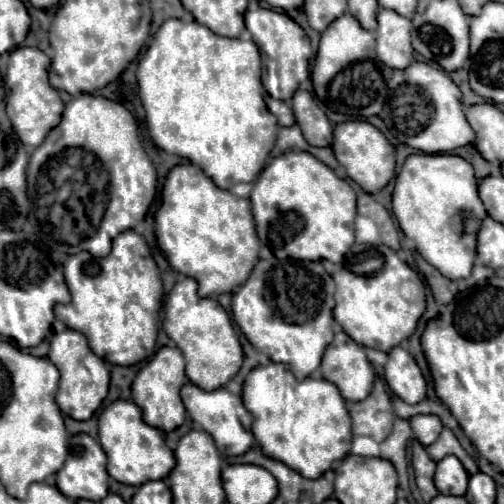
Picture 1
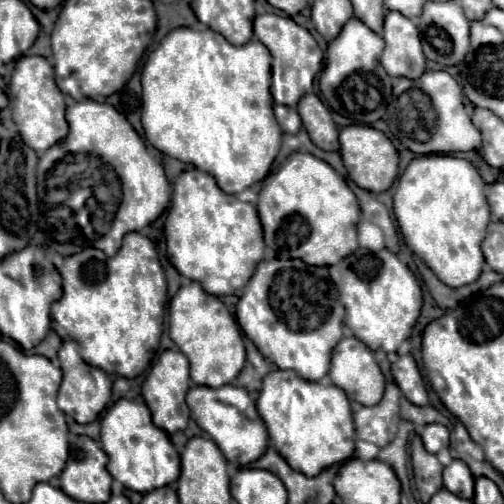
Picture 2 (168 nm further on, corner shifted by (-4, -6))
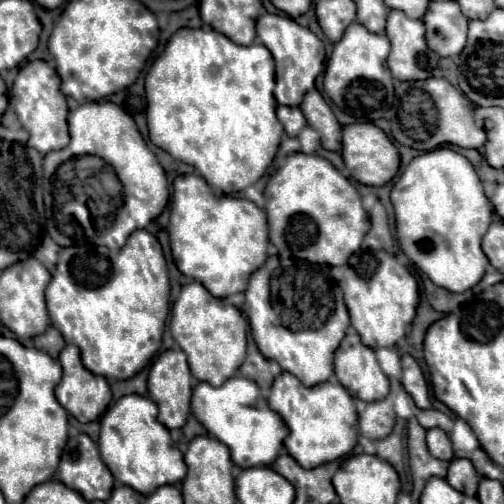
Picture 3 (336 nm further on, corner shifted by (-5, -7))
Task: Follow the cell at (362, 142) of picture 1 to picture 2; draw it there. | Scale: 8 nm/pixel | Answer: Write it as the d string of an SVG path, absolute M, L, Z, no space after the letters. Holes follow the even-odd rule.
M346 126L340 130L340 156L348 170L350 180L354 180L360 188L370 192L384 192L392 186L398 176L398 152L394 144L372 126Z

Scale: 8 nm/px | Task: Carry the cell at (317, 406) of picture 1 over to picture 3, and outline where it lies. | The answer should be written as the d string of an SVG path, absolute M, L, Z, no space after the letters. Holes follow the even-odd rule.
M281 373L275 377L269 395L269 407L281 415L289 429L283 445L287 453L303 467L319 467L323 463L335 461L347 455L357 445L357 411L353 397L339 383L319 383L315 387L305 387L291 373Z

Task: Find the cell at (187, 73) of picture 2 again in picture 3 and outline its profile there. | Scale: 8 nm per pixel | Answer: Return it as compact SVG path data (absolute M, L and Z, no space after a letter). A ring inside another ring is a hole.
M179 29L171 35L163 53L153 61L145 77L149 139L171 157L199 169L211 187L227 195L239 193L263 177L283 137L283 125L275 115L277 101L273 89L275 61L267 47L235 45L217 31Z

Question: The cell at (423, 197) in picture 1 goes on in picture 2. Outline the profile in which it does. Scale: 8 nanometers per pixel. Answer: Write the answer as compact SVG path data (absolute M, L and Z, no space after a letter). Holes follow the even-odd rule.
M450 154L414 158L398 180L394 214L406 246L426 262L440 282L460 288L480 276L484 266L480 242L486 236L490 208L484 196L484 182L468 160Z

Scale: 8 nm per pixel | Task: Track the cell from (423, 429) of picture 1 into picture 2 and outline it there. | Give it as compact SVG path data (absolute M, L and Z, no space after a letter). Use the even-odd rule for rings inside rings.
M442 424L424 426L424 428L420 430L420 436L422 436L424 448L426 448L430 454L440 452L442 448L448 448L448 442L450 442L450 432L448 432L448 428L442 426Z

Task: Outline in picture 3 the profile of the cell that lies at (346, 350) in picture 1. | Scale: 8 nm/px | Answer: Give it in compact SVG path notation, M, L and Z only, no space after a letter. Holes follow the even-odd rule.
M349 331L335 351L335 377L347 391L361 401L385 399L389 379L381 371L371 347L363 345L355 331Z

